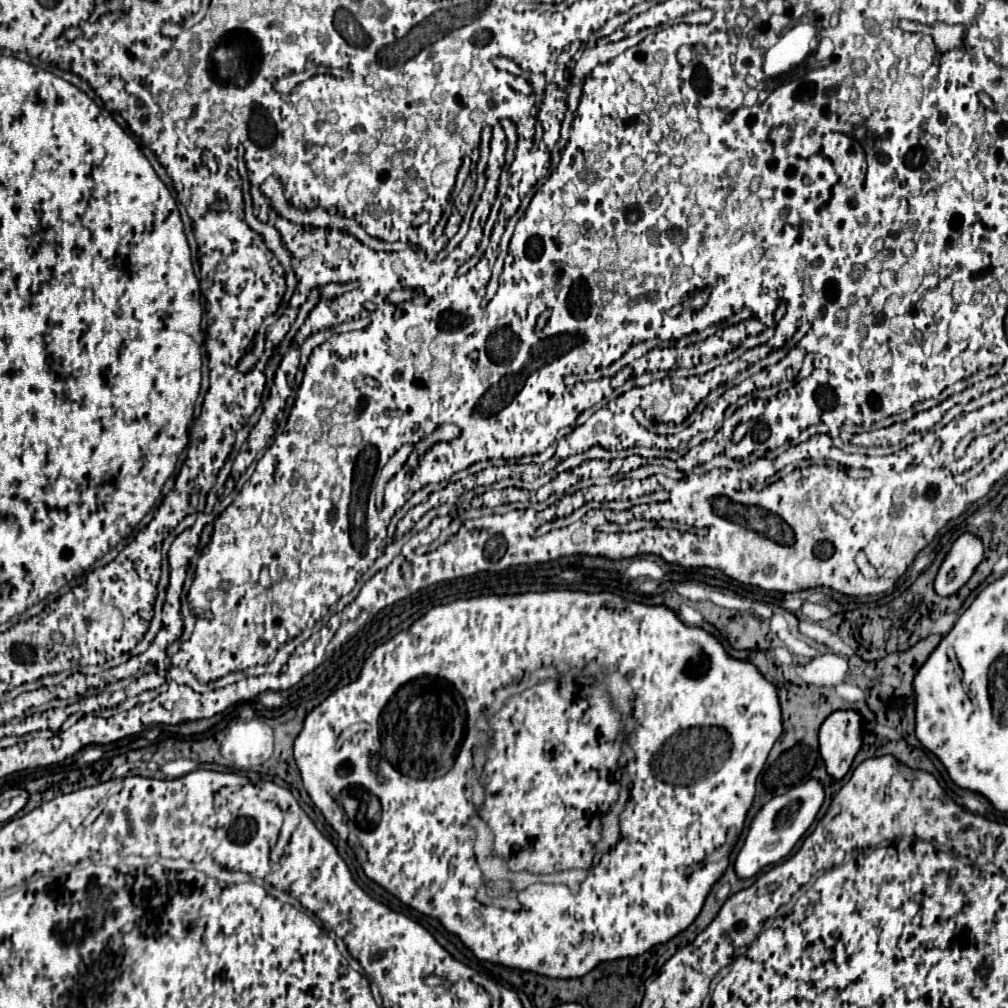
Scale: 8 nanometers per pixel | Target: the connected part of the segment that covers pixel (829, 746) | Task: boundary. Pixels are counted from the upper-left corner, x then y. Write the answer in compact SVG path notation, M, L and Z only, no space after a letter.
M838 710L820 726L820 756L834 780L842 780L852 766L862 744L860 728L860 714L854 710Z

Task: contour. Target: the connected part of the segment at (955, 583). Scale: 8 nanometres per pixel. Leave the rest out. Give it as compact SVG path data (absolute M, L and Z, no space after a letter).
M962 534L954 546L950 548L948 556L944 558L934 590L940 596L954 596L974 574L978 564L982 562L982 542L974 534Z

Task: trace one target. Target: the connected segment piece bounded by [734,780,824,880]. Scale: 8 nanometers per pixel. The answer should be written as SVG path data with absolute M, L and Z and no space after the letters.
M808 780L808 782L788 790L786 794L776 796L770 802L766 802L760 808L760 812L752 818L744 846L740 848L740 852L736 856L736 862L734 862L736 876L742 880L752 878L762 868L786 858L790 854L790 850L796 846L796 842L804 836L804 832L814 822L822 802L824 802L824 788L820 786L818 780Z

